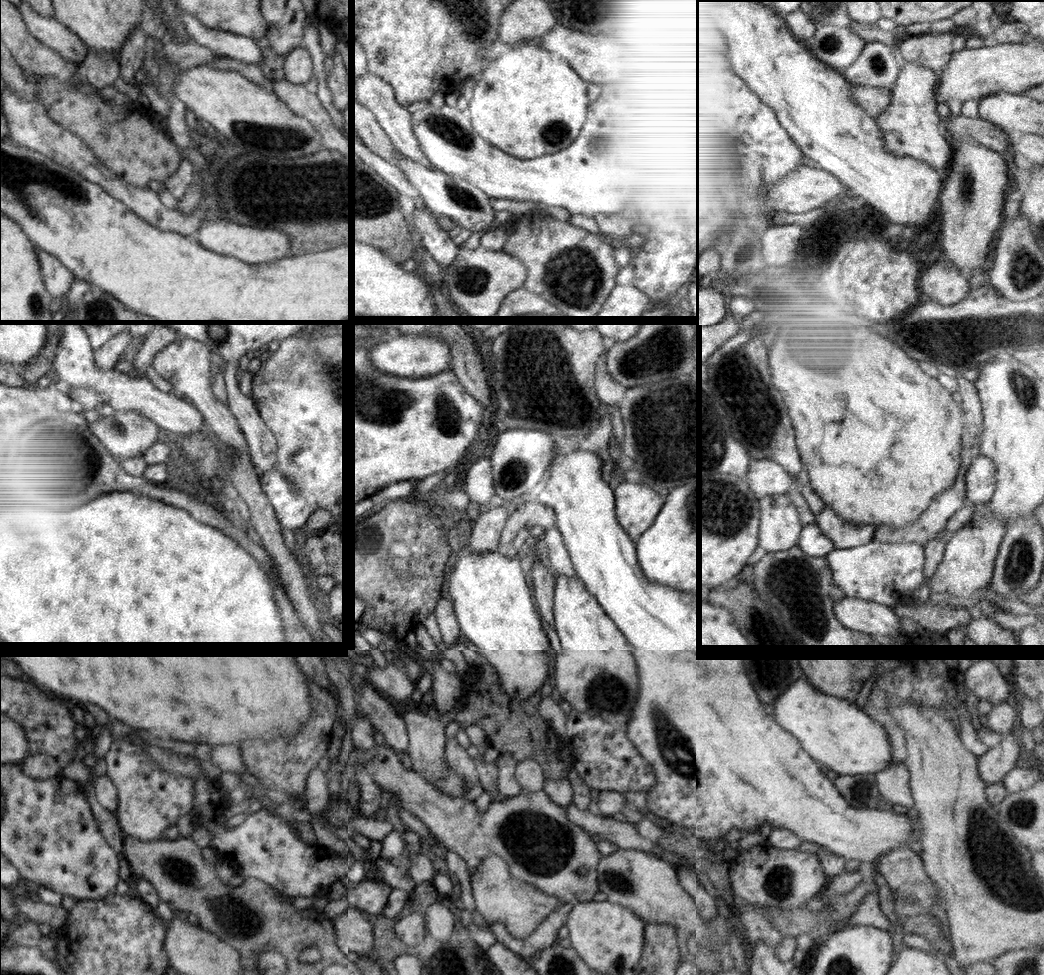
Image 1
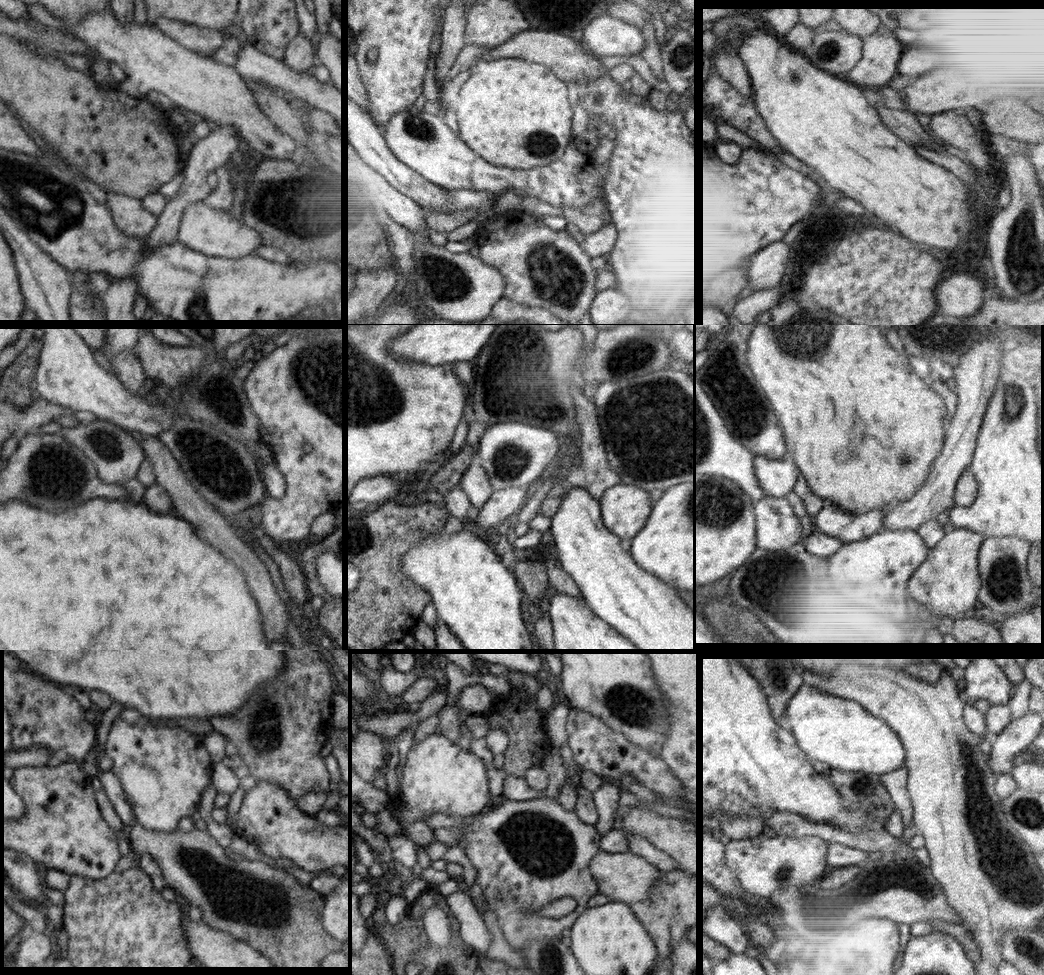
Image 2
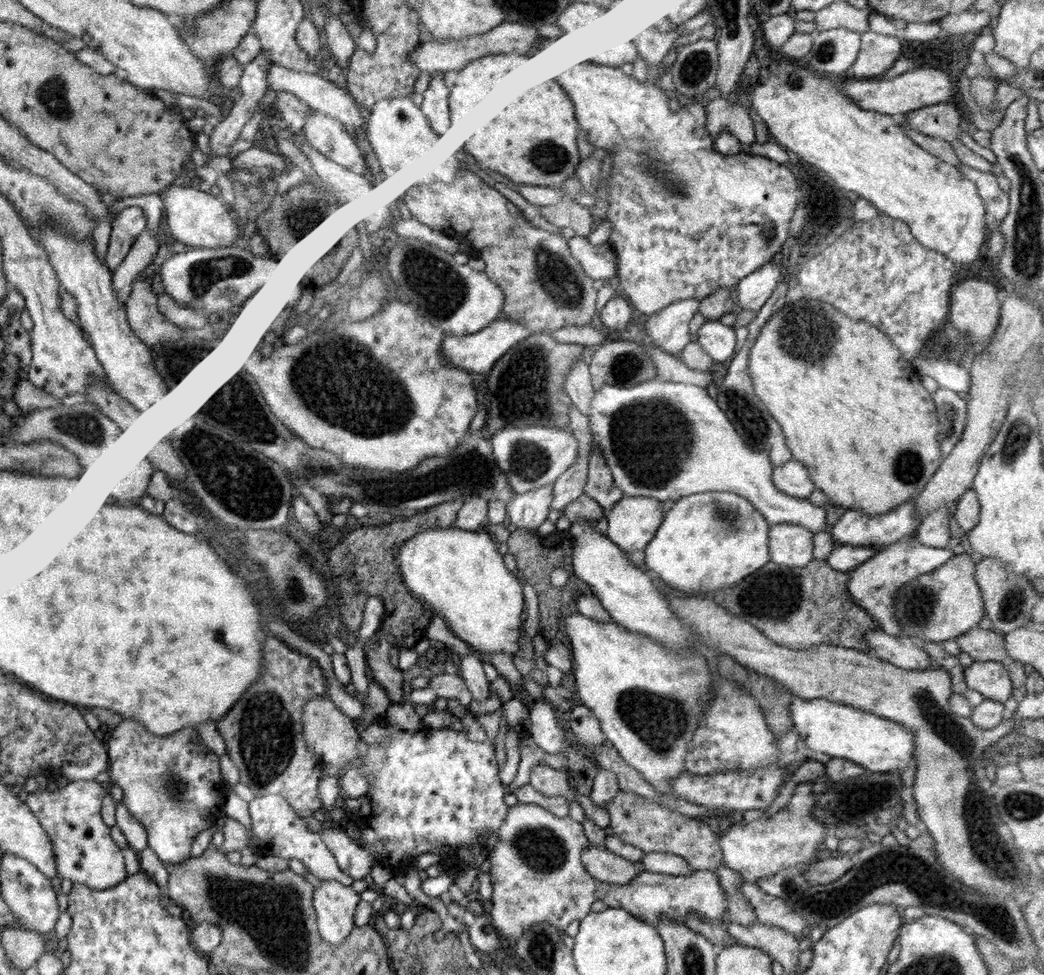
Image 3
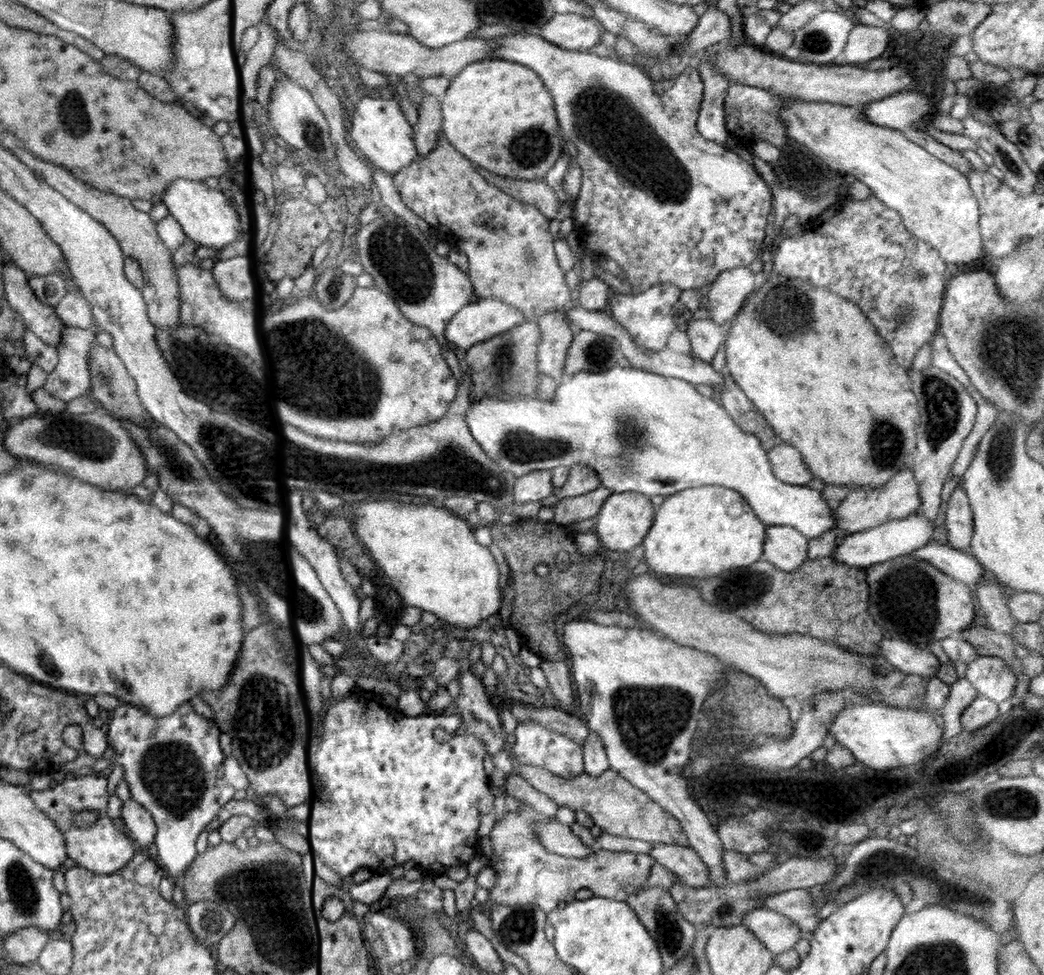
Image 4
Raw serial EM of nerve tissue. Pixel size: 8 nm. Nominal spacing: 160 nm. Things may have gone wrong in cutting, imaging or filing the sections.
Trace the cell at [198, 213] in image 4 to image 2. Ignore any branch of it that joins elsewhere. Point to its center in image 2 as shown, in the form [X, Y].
[215, 232]

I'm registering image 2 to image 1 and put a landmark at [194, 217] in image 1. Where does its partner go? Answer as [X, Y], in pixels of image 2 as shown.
[187, 216]

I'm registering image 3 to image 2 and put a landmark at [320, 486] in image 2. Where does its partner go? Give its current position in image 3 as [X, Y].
[336, 494]

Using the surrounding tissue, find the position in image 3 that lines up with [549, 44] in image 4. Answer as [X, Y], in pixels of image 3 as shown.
[545, 34]

